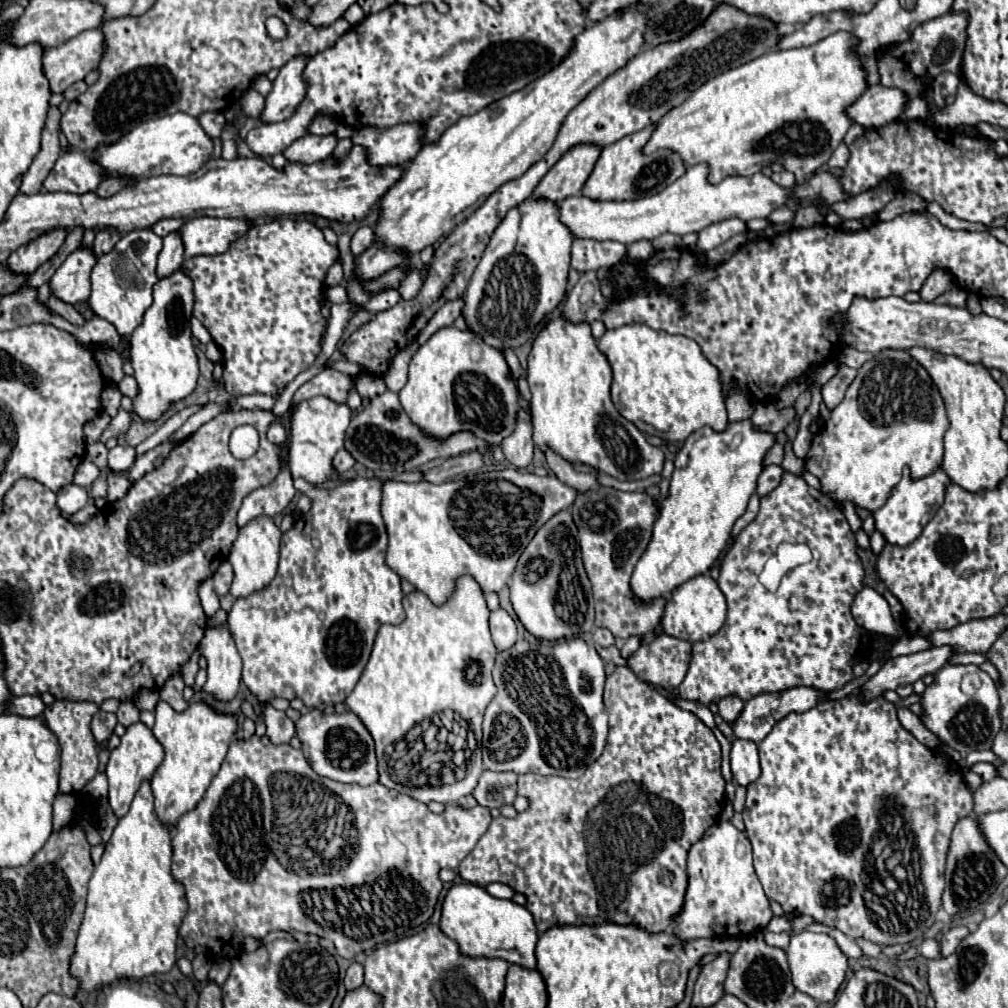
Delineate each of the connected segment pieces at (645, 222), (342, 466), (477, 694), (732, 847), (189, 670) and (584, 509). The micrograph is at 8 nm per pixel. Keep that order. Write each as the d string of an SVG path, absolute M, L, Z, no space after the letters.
M697 164L689 166L687 172L677 178L671 186L661 190L655 196L629 200L629 202L599 202L585 196L571 196L559 204L559 220L569 228L573 238L589 238L589 240L617 240L623 244L631 244L637 240L653 240L665 232L685 236L691 232L701 232L709 224L739 218L767 218L775 208L785 204L785 196L793 192L801 204L815 202L817 196L823 196L829 204L837 200L845 200L847 194L841 190L839 178L829 172L813 174L803 186L795 186L793 190L785 190L777 186L771 178L763 174L753 176L727 176L719 184L707 182L707 166Z
M343 448L343 450L337 452L337 456L335 456L335 460L333 460L333 466L335 466L341 474L345 474L349 468L355 466L355 460L353 460L353 456L349 456L349 452Z
M463 576L463 578L457 580L455 594L441 608L433 606L431 600L421 592L413 592L413 594L405 596L403 598L403 608L405 608L405 614L407 614L407 620L403 624L399 624L399 626L383 624L379 628L371 658L369 658L357 686L347 696L345 704L365 724L365 728L369 730L369 734L375 740L375 752L377 752L377 762L379 762L379 782L383 786L401 788L401 794L409 792L411 798L415 798L423 804L429 804L431 800L447 804L447 802L453 802L453 800L473 792L473 788L477 786L477 778L483 772L481 758L475 758L475 762L471 764L471 774L465 776L465 778L475 778L475 780L465 780L463 778L457 784L443 784L441 788L407 788L403 784L393 784L393 780L389 778L389 770L385 768L385 758L383 756L385 756L385 748L389 744L395 744L395 742L403 740L403 736L415 724L421 724L421 720L425 720L425 718L431 720L433 714L441 714L443 710L457 712L463 720L467 720L471 724L477 740L481 740L483 712L485 712L489 700L493 700L493 696L497 694L497 688L491 680L491 670L493 670L497 650L495 650L495 646L491 642L491 634L489 634L489 610L487 610L485 598L481 594L481 588L469 576Z
M719 820L689 850L687 892L681 912L673 918L673 934L681 942L697 938L743 938L763 930L771 918L769 898L753 870L749 838L729 820Z
M197 649L189 659L189 662L183 666L183 680L186 686L193 686L195 678L199 670L198 660L201 657L201 652Z
M601 488L597 492L579 494L573 502L573 520L579 528L579 544L583 554L583 564L593 586L595 598L595 626L607 628L615 638L643 636L643 644L657 636L657 626L663 614L665 598L655 600L651 606L639 604L631 596L629 578L641 558L649 538L651 528L657 518L655 500L641 492L619 492L613 488Z

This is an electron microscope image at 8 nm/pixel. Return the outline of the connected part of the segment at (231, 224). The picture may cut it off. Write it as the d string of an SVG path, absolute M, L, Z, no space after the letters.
M199 216L187 220L181 228L185 256L215 256L223 254L231 242L247 232L249 224L239 218L209 218Z

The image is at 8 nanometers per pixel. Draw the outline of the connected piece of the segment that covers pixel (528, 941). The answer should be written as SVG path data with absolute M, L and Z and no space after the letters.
M455 884L445 896L441 930L457 942L461 954L471 958L501 958L509 964L535 968L535 946L539 940L531 912L511 900L493 898L477 884Z

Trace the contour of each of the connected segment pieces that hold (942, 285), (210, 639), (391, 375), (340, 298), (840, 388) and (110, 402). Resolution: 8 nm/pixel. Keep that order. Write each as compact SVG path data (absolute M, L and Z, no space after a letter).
M937 270L937 272L933 272L933 274L925 280L919 296L921 296L923 302L933 302L937 296L941 296L943 292L947 292L949 288L953 288L953 276L951 276L949 272Z
M227 626L205 630L199 650L209 664L203 690L221 702L233 700L241 684L241 656Z
M413 342L411 346L407 346L405 350L401 350L401 352L393 358L393 362L391 362L387 374L383 376L383 380L385 380L385 384L387 384L387 388L389 388L391 392L399 392L399 390L405 386L405 380L407 380L407 376L409 376L409 360L413 358L415 352L417 352L417 342Z
M339 284L339 286L333 286L327 290L327 296L331 300L331 304L345 304L349 300L349 294L347 294L347 286Z
M839 366L839 374L835 374L835 378L831 378L827 384L822 386L821 396L823 396L823 402L829 410L833 410L843 400L845 392L855 376L857 376L857 370Z
M105 386L101 392L101 406L103 406L105 414L115 416L119 404L121 404L121 392L117 390L117 386Z

